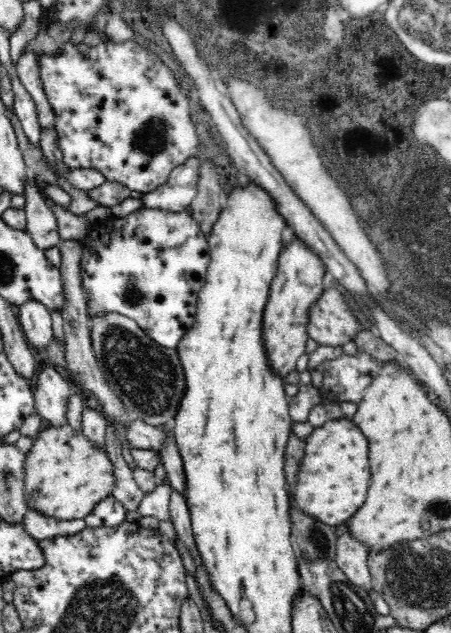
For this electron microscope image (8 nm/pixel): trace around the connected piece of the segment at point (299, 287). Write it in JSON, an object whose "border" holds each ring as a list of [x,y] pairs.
{"border":[[[297,237],[280,253],[278,268],[264,307],[262,334],[268,365],[272,373],[284,382],[290,373],[296,371],[297,361],[305,353],[305,343],[309,339],[307,315],[311,305],[325,290],[322,283],[325,273],[327,271],[319,256]]]}

